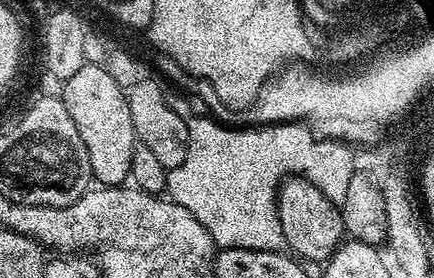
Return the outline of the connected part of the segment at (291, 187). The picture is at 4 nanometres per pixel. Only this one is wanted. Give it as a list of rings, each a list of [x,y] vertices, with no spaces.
[[[297,177],[283,179],[278,189],[278,216],[280,229],[286,238],[286,247],[302,261],[329,260],[346,235],[339,204],[328,201],[328,197],[324,197],[324,193],[320,193],[320,189],[316,189],[316,185],[312,185],[312,181],[307,179]]]

